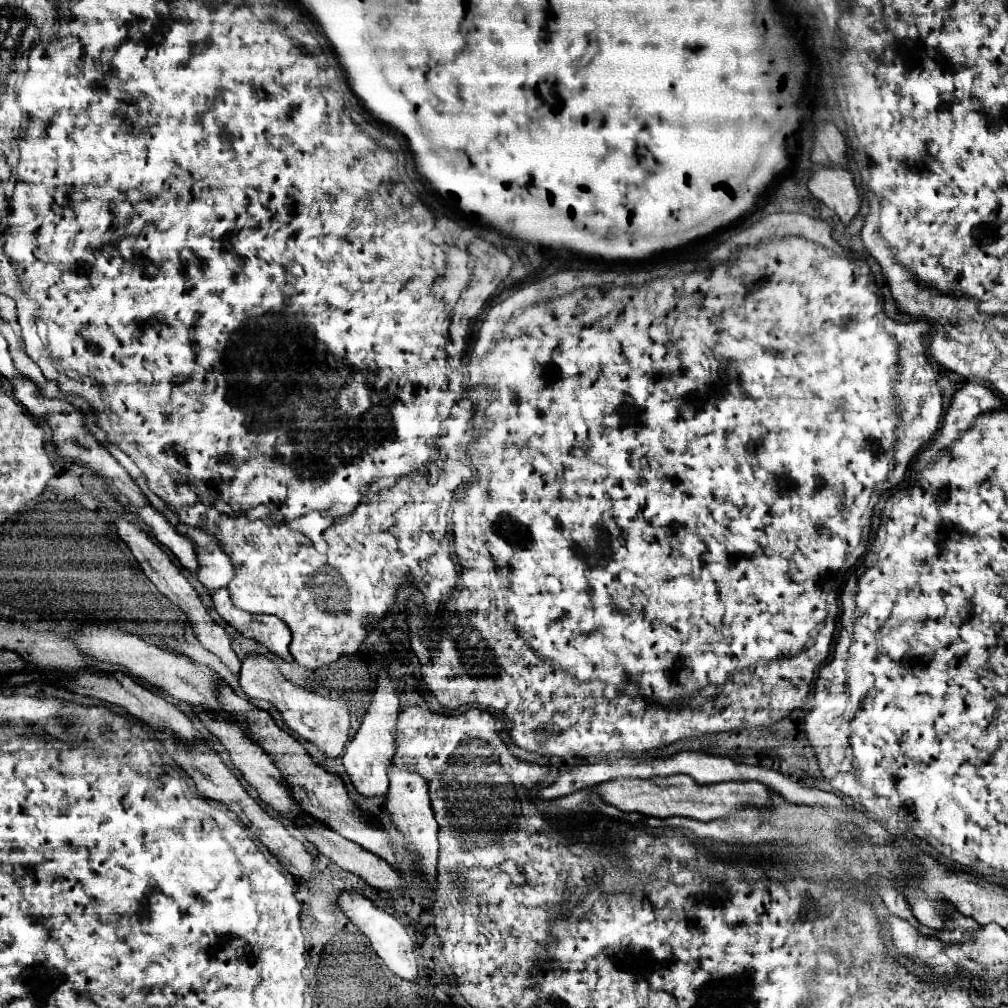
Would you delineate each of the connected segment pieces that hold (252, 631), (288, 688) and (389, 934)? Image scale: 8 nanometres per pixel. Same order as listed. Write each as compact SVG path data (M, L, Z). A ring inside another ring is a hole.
M219 589L213 593L213 605L215 611L219 613L219 617L235 627L241 635L263 643L271 653L291 659L289 653L289 643L291 643L291 633L289 627L277 627L277 619L273 615L249 615L245 611L239 611L237 607L233 607L227 589Z
M265 655L245 657L245 661L241 665L239 681L241 681L241 687L247 693L247 697L271 701L283 713L285 725L291 731L295 731L297 735L301 735L305 741L317 745L325 757L335 759L341 755L341 751L349 739L349 709L347 709L347 703L343 699L325 697L325 695L319 695L315 691L291 685L291 681L287 681L279 673L277 665Z
M341 891L337 895L337 907L343 915L349 917L349 921L363 933L367 935L367 939L371 941L373 951L383 959L383 963L389 967L389 971L401 979L407 979L411 983L415 983L417 977L417 961L415 961L415 953L413 953L413 941L407 935L403 923L399 923L393 915L389 915L385 909L381 909L379 905L375 905L369 897L365 897L359 891Z

